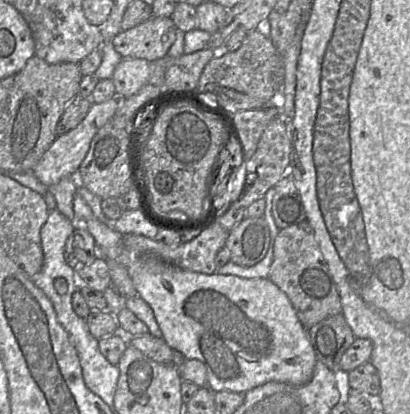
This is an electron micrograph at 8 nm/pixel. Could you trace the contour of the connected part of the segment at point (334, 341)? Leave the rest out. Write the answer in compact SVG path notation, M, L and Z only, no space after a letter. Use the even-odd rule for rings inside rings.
M342 313L316 323L307 329L307 335L316 360L332 371L339 369L342 355L356 339Z

